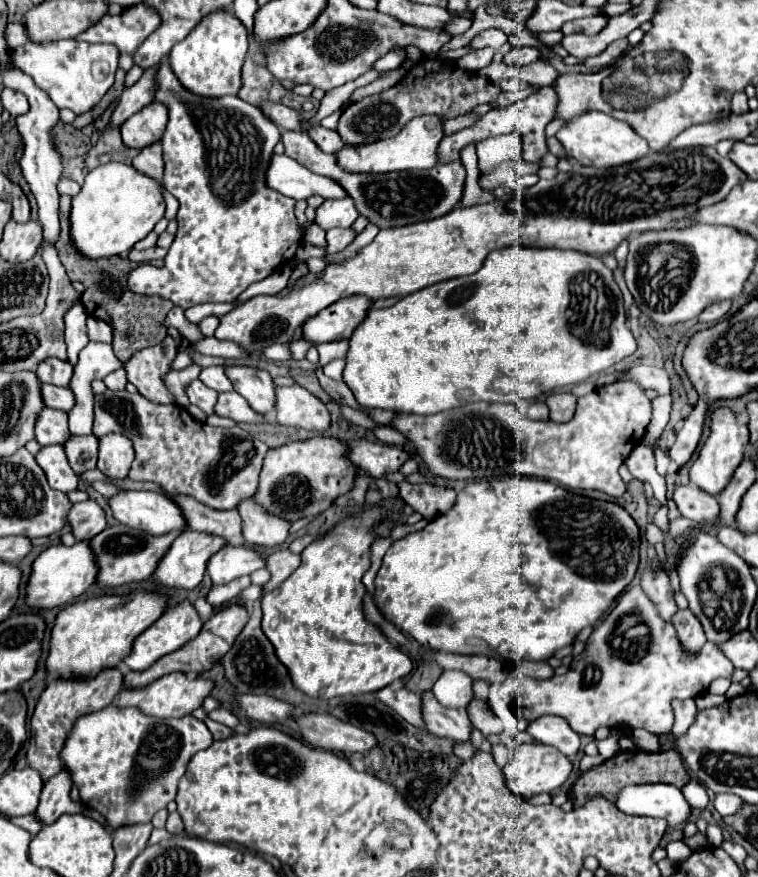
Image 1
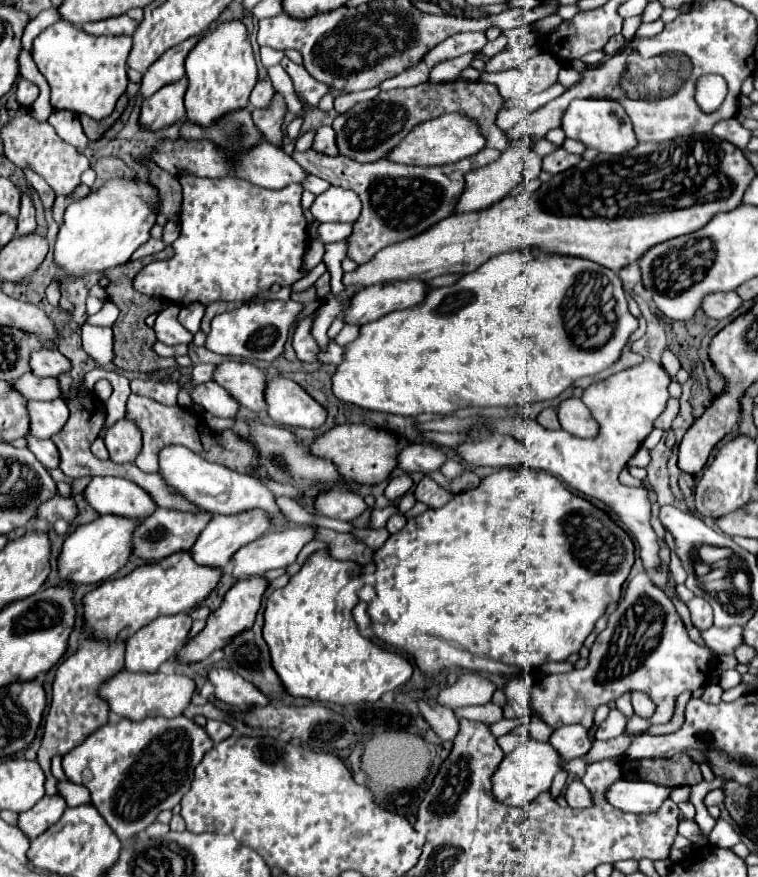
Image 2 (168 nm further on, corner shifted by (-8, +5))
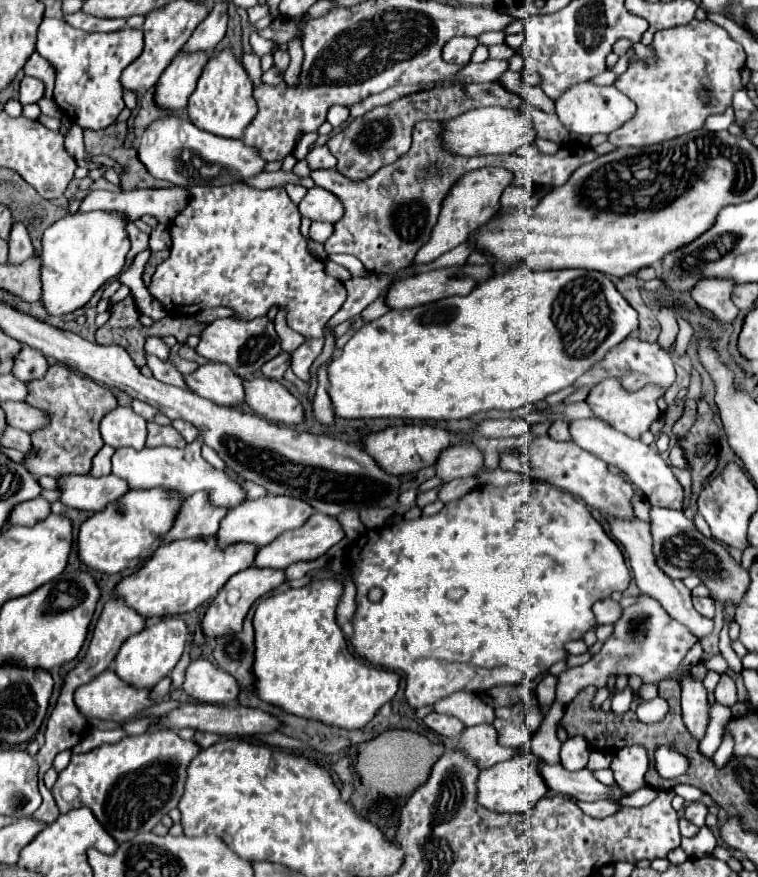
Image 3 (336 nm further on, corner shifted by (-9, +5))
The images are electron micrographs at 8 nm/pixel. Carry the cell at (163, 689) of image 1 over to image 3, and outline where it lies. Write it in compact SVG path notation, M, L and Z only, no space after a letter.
M106 670L88 684L82 684L82 688L74 692L74 702L78 702L78 710L86 716L86 720L98 718L124 722L152 706L148 694L150 690L136 690L122 682L114 670Z

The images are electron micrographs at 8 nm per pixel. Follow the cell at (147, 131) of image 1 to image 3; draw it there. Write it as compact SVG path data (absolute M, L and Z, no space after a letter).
M178 52L156 84L156 104L174 110L184 108L208 58L206 52Z

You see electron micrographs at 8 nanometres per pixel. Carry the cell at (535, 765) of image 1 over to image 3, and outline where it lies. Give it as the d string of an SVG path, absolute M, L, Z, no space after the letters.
M514 756L506 762L498 762L492 768L480 772L476 782L476 800L480 806L500 812L500 814L522 814L530 812L536 802L546 796L548 788L538 772L538 758L536 756Z

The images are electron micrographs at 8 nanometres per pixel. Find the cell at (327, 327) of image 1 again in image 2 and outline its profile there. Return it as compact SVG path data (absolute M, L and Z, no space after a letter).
M397 280L393 284L377 284L373 288L359 290L343 308L345 324L369 324L381 316L409 308L425 296L427 288L419 280Z

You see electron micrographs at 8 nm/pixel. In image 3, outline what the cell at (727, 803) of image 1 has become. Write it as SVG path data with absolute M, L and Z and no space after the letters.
M692 802L692 804L688 804L686 810L684 810L684 818L690 820L692 824L696 824L698 828L704 826L706 814L708 814L708 808L706 808L702 802Z

